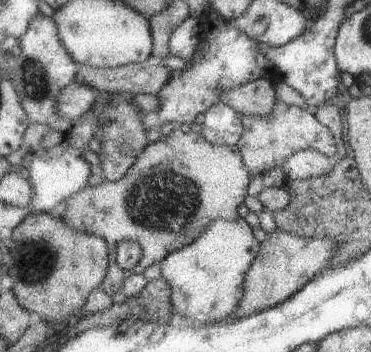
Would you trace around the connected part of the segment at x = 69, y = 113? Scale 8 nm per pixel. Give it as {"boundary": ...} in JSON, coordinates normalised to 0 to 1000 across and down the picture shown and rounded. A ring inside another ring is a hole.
{"boundary":[[[202,236],[186,241],[156,276],[154,332],[164,338],[213,338],[224,332],[272,276],[272,261],[251,253],[235,236]]]}

